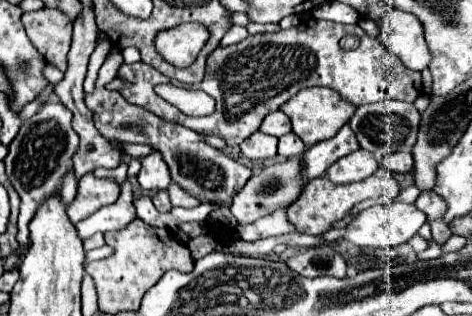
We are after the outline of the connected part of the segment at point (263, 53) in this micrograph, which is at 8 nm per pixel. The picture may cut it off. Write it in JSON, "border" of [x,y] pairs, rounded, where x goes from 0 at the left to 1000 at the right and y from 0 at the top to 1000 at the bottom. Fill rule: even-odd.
{"border":[[[663,66],[587,104],[528,111],[502,142],[456,155],[439,187],[434,250],[413,269],[413,282],[430,282],[460,320],[456,358],[439,370],[392,370],[375,339],[350,313],[337,313],[337,301],[324,288],[324,269],[356,259],[356,244],[320,206],[261,199],[252,212],[252,244],[265,244],[278,263],[252,288],[273,326],[299,332],[350,383],[413,408],[426,427],[460,427],[489,465],[511,459],[523,434],[532,434],[566,358],[591,345],[646,275],[701,275],[752,339],[811,313],[850,313],[875,326],[896,282],[892,231],[854,212],[845,180],[828,174],[799,123],[778,117],[761,79],[722,79],[701,66]],[[731,111],[761,117],[765,142],[756,161],[722,161],[718,123]]]}

